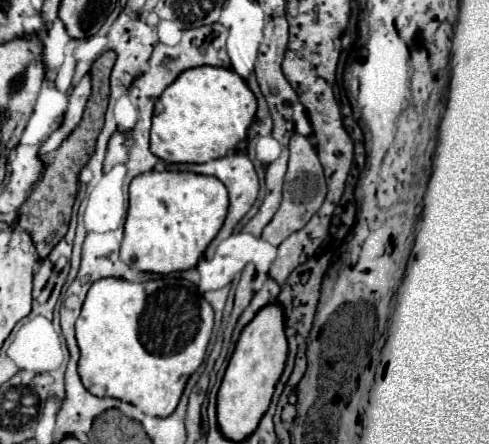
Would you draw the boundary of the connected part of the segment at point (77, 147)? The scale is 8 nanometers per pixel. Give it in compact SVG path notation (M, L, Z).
M108 50L92 64L92 68L90 68L92 94L88 98L88 104L86 104L86 110L84 110L80 124L72 130L72 134L54 152L50 166L44 170L42 178L38 180L36 188L30 192L28 200L20 206L20 212L18 212L20 226L32 236L40 258L46 258L50 254L50 250L54 248L54 244L60 242L68 230L68 220L70 220L72 204L74 204L76 190L78 190L78 174L86 166L90 156L94 154L96 138L104 126L104 114L106 114L106 106L108 106L108 96L110 96L110 82L108 80L110 80L110 72L112 72L114 62L116 62L116 54L112 50Z

